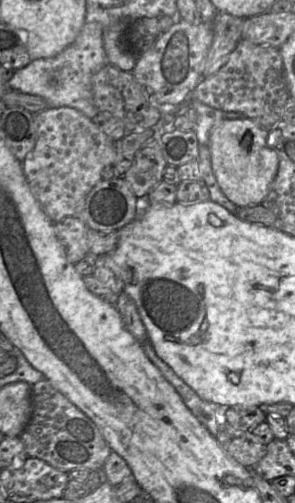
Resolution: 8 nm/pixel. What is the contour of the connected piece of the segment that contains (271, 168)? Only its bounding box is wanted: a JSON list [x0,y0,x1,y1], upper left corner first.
[209,119,278,207]

